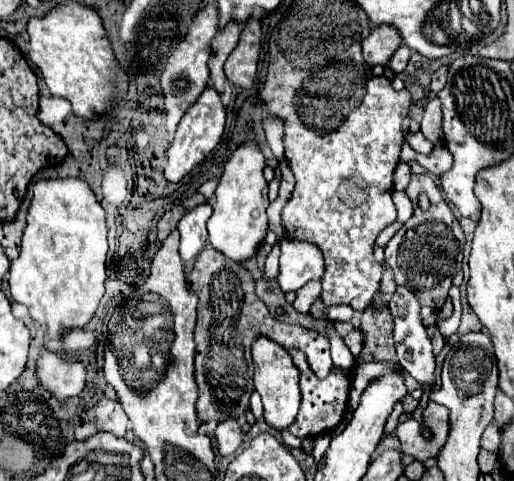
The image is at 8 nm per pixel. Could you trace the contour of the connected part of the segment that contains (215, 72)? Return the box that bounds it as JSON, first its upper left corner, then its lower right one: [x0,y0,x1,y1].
[209,23,241,93]

